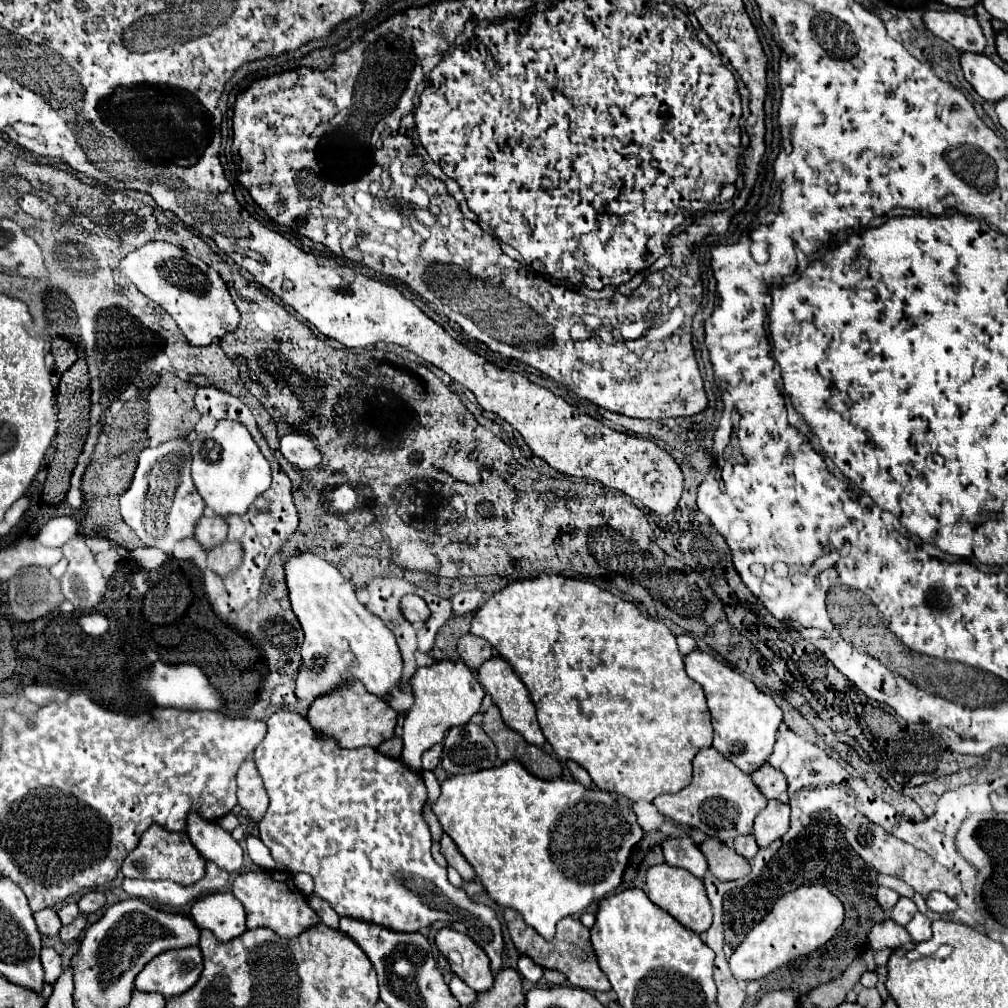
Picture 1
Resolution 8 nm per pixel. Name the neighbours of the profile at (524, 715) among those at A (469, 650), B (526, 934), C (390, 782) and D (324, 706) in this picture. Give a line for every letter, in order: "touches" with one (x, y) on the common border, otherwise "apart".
A: touches (485, 662)
B: apart
C: apart
D: apart

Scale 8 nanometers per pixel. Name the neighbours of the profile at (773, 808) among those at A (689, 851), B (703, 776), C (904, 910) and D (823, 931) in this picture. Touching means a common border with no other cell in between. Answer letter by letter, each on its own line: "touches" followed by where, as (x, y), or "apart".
A: apart
B: touches (757, 814)
C: apart
D: apart

